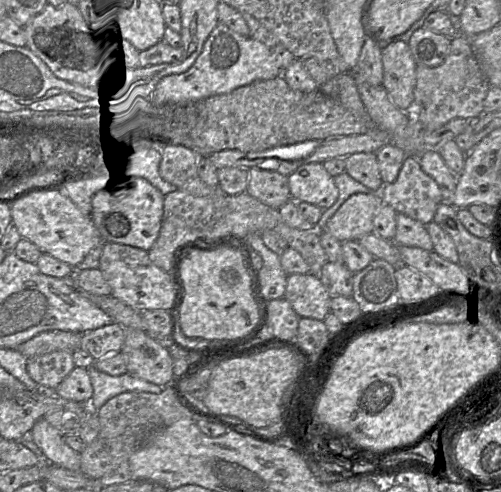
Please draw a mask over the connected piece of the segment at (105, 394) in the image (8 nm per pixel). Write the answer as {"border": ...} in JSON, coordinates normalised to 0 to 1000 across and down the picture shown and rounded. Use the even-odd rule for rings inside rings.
{"border":[[[188,746],[172,748],[186,787],[186,805],[178,819],[184,835],[194,835],[218,811],[255,795],[317,801],[327,787],[277,770],[257,758],[222,764]]]}

